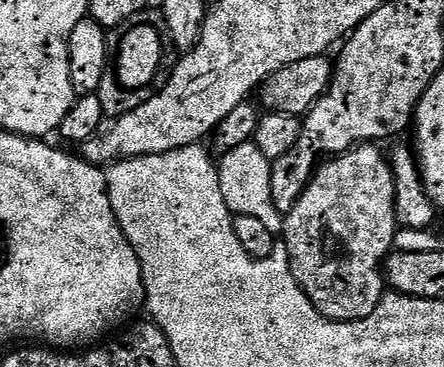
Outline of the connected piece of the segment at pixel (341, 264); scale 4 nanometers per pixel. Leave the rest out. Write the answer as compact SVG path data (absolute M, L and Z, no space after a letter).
M358 145L352 151L345 152L322 162L314 171L312 179L309 180L307 189L299 197L295 209L284 216L283 219L283 246L289 254L289 268L293 270L295 281L303 289L303 293L313 302L313 307L324 319L331 319L335 323L354 323L360 319L371 317L375 309L380 305L382 299L387 294L387 284L385 281L384 265L385 260L393 254L397 242L397 232L399 224L397 221L397 190L393 180L393 168L387 155L381 152L382 148L377 145Z

